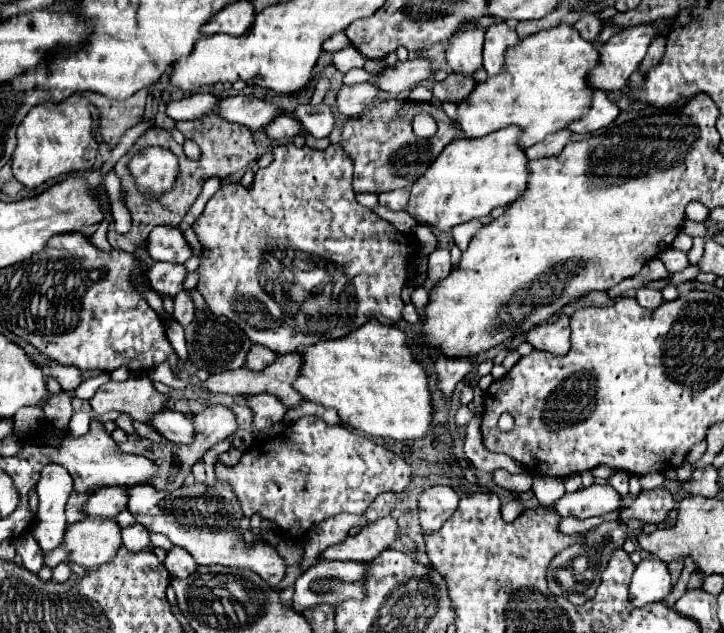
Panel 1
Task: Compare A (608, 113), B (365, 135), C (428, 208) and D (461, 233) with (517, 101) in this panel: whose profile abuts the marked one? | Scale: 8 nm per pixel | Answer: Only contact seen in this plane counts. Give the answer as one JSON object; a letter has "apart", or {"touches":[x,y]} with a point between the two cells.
{"A":{"touches":[585,112]},"B":{"touches":[458,127]},"C":{"touches":[500,129]},"D":"apart"}

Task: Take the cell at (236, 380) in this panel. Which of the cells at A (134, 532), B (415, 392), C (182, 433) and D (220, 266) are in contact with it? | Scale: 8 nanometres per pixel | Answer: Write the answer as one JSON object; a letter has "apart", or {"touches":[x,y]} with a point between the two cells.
{"A":"apart","B":{"touches":[299,375]},"C":"apart","D":{"touches":[287,353]}}

